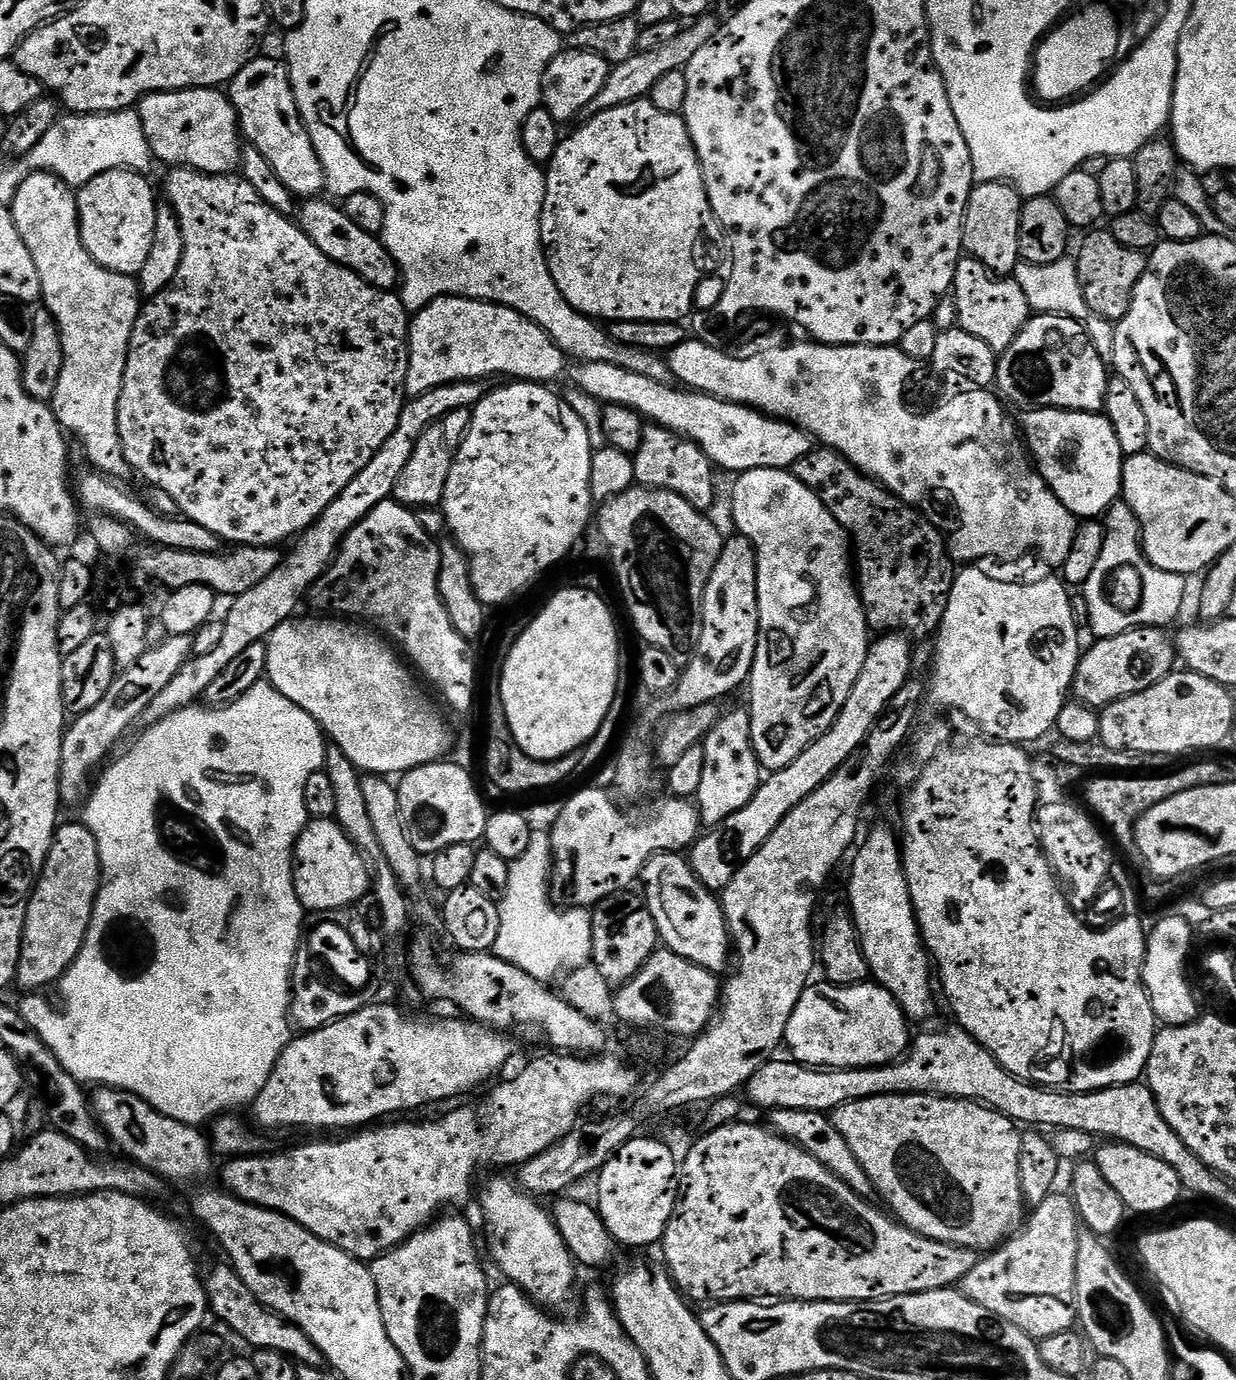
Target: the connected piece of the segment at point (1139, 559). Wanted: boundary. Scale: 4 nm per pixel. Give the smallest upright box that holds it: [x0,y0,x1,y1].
[1082,506,1185,637]

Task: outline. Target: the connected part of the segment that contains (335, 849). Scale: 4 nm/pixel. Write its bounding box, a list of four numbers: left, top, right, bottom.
[292,819,372,913]

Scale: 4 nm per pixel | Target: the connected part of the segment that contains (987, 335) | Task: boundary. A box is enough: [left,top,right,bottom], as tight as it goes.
[951,255,1030,354]

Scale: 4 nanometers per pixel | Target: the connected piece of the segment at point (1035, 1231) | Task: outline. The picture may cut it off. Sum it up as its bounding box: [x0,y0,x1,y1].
[959,1195,1081,1342]

